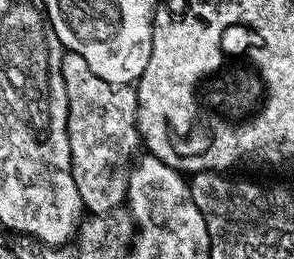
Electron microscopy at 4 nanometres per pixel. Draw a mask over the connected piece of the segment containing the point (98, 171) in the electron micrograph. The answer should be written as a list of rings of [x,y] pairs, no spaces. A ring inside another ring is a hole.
[[[73,53],[63,54],[62,80],[68,97],[72,169],[83,208],[93,215],[117,211],[127,202],[132,164],[139,154],[138,147],[140,151],[137,90],[96,77],[88,61]]]

